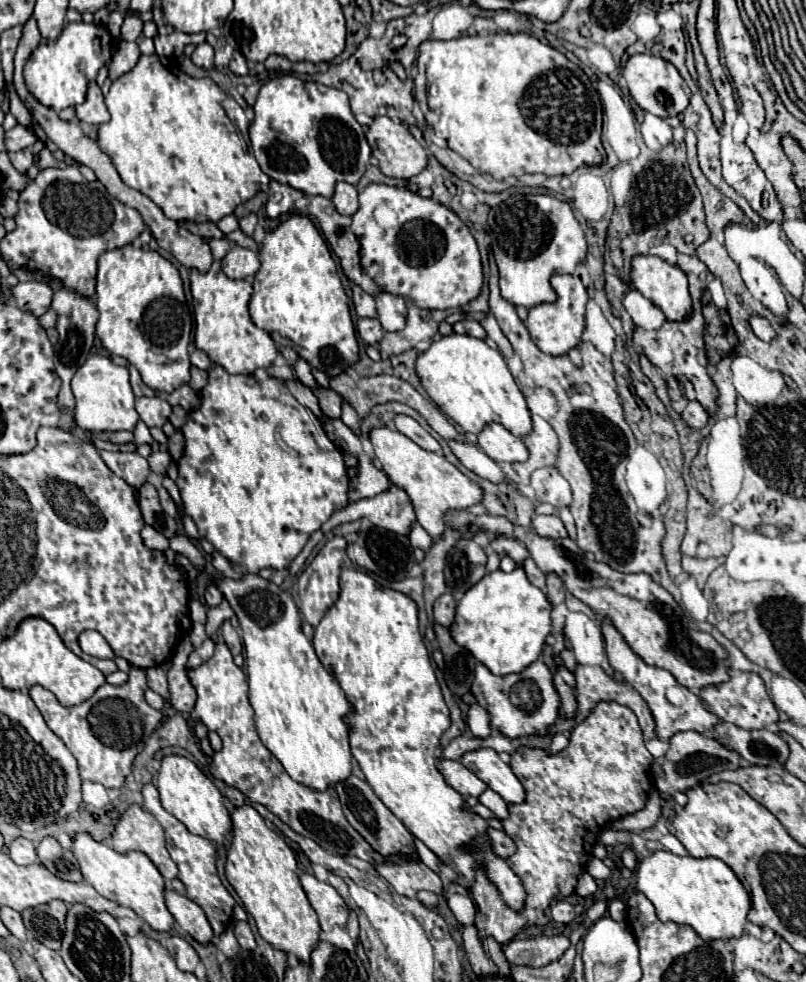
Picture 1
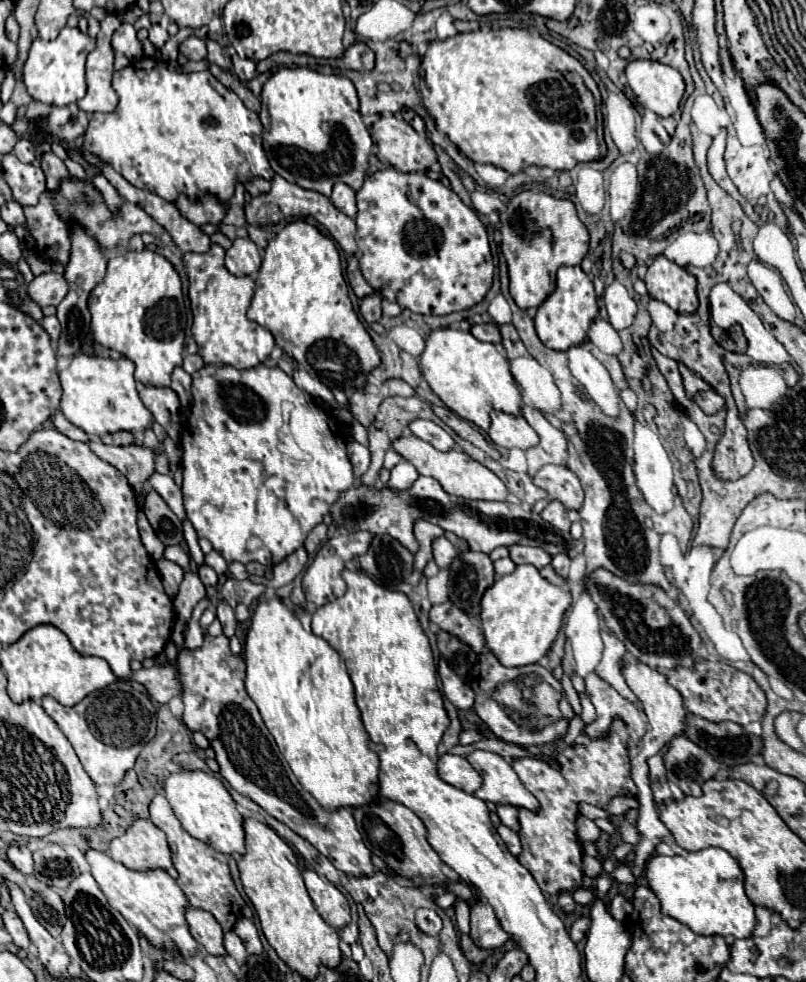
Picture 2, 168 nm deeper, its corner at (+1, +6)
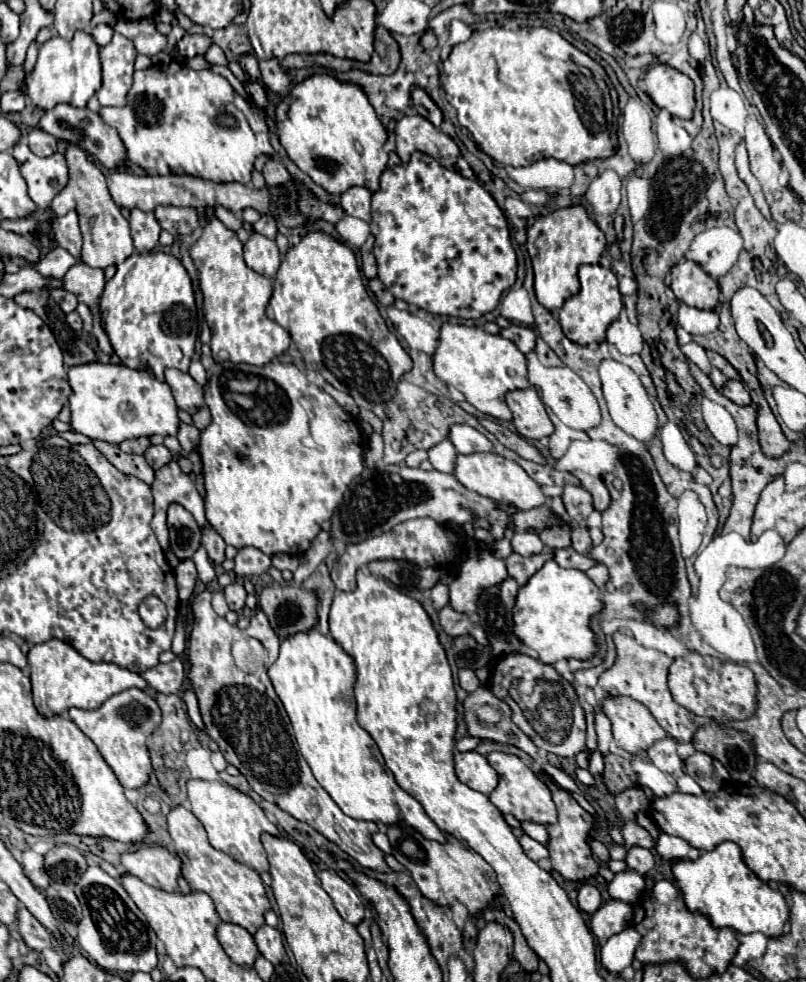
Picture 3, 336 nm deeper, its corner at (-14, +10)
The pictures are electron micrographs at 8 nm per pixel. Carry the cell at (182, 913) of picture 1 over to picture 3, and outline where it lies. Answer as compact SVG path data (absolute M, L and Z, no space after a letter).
M220 922L216 928L216 936L222 944L222 948L226 950L226 954L232 958L232 962L240 964L240 966L252 966L258 950L254 944L252 934L248 934L248 930L244 930L238 924L232 922Z

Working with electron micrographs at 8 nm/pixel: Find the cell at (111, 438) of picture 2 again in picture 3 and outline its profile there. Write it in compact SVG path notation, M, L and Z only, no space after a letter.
M132 438L132 440L124 440L120 442L120 450L128 452L128 454L144 454L144 450L150 446L148 438Z

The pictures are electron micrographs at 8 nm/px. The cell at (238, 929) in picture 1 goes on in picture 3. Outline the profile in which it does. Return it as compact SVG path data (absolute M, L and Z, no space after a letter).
M264 924L256 934L254 942L264 958L268 958L272 964L278 964L284 956L284 944L282 944L282 932L278 928L272 928Z

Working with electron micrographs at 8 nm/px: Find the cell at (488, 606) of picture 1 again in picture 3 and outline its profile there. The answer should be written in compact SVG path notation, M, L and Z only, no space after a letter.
M548 560L536 574L520 586L516 604L512 610L514 636L530 650L534 650L544 664L554 664L562 658L588 660L594 656L594 634L588 622L602 610L596 584L580 570L560 568L554 560Z

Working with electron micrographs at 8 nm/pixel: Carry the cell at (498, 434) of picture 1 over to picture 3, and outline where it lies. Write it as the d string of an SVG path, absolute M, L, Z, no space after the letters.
M512 390L506 394L506 404L514 414L514 426L528 440L542 440L554 432L554 426L540 402L536 390Z

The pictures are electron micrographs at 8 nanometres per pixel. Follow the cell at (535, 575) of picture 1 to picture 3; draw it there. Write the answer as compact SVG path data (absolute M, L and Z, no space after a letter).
M598 564L598 566L592 566L590 570L586 570L586 576L598 586L598 588L604 588L604 582L608 580L608 570L604 564Z

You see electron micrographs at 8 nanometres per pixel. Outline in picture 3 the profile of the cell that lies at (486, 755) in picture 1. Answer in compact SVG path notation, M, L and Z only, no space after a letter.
M490 752L486 760L500 776L498 786L490 794L490 802L502 814L514 814L518 820L532 820L538 824L556 822L556 806L552 802L550 790L544 786L544 782L540 782L540 778L536 778L536 774L518 756L504 754L504 752Z

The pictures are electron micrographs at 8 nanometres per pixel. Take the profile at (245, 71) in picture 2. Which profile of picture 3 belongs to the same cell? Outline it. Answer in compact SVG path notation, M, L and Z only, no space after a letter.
M276 58L260 60L260 72L262 72L262 84L270 88L272 92L286 92L290 90L290 78L280 68L280 62Z

